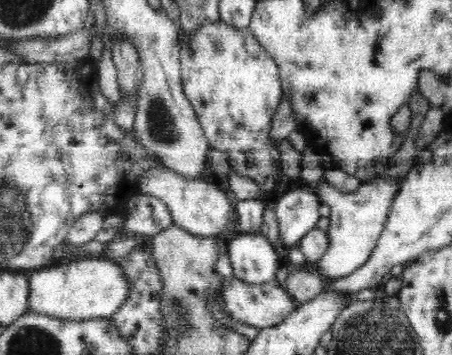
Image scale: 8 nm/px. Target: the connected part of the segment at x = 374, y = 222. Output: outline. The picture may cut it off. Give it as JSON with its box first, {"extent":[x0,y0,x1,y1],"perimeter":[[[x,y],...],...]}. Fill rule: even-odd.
{"extent":[281,177,402,282],"perimeter":[[[323,177],[316,183],[315,191],[321,202],[328,204],[331,208],[327,229],[328,237],[330,237],[329,248],[316,264],[306,262],[301,266],[294,266],[293,264],[284,263],[281,268],[282,277],[283,273],[290,274],[290,272],[294,272],[294,269],[310,269],[311,272],[318,272],[323,277],[323,281],[330,282],[338,280],[338,278],[346,278],[354,270],[362,268],[370,260],[370,256],[376,248],[391,202],[401,187],[401,182],[402,179],[398,182],[392,182],[391,180],[378,178],[368,183],[361,182],[354,192],[342,192],[336,186],[328,183],[326,178]]]}

